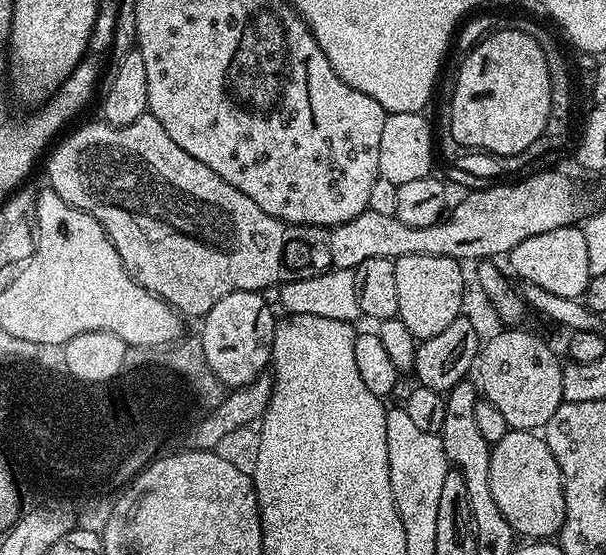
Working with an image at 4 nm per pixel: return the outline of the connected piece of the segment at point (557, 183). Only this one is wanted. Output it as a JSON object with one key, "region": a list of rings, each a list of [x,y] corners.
{"region":[[[148,111],[136,119],[136,123],[124,127],[95,119],[91,125],[82,125],[75,133],[69,133],[49,150],[45,158],[49,188],[60,195],[64,203],[83,209],[96,218],[116,247],[130,276],[187,318],[205,317],[210,308],[224,299],[224,295],[236,291],[262,293],[285,281],[312,279],[334,269],[355,270],[364,259],[394,261],[404,255],[444,255],[463,263],[498,259],[501,253],[502,256],[510,254],[516,243],[532,239],[532,235],[556,231],[556,227],[565,225],[578,225],[588,213],[582,202],[582,193],[574,186],[572,178],[562,173],[531,172],[526,175],[531,177],[523,181],[514,181],[511,185],[490,183],[487,189],[468,194],[441,221],[428,227],[408,227],[400,223],[398,217],[379,215],[371,209],[365,209],[356,215],[356,219],[339,225],[287,225],[268,215],[268,211],[263,211],[257,203],[252,203],[244,191],[236,191],[232,183],[224,183],[212,167],[204,167],[200,159],[192,159],[192,155],[188,155],[188,151],[179,147],[168,136],[168,131],[164,131],[164,123]]]}

